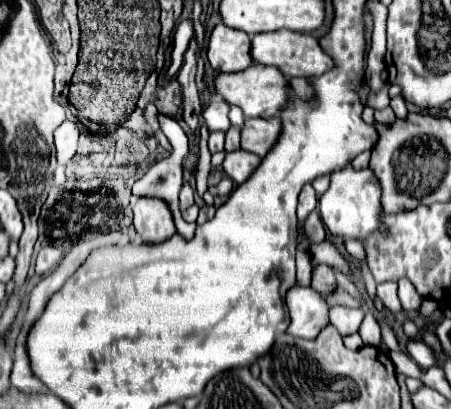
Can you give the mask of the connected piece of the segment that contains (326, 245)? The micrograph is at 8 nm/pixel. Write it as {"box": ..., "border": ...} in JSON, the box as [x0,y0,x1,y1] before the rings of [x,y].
{"box":[307,241,349,275],"border":[[[323,241],[319,245],[311,245],[307,249],[309,257],[311,257],[311,263],[317,265],[317,263],[329,263],[331,267],[339,267],[345,275],[349,273],[347,271],[347,263],[343,261],[343,257],[339,255],[339,251],[335,249],[335,245],[331,245],[329,241]]]}

